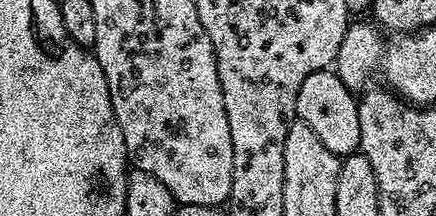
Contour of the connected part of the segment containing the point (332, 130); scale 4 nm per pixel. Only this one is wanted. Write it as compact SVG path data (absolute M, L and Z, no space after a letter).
M333 68L321 69L308 75L308 79L304 79L304 84L300 86L300 95L296 95L296 117L308 127L312 127L320 143L324 143L328 151L332 151L341 159L359 152L358 103L359 98L341 81Z

